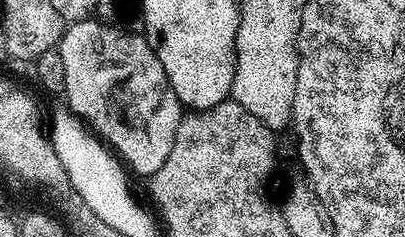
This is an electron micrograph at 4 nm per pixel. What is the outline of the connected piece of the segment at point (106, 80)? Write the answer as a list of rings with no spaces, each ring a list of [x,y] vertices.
[[[91,17],[63,30],[57,50],[64,61],[64,99],[134,175],[149,177],[168,161],[184,108],[145,34],[129,35],[110,26]]]

